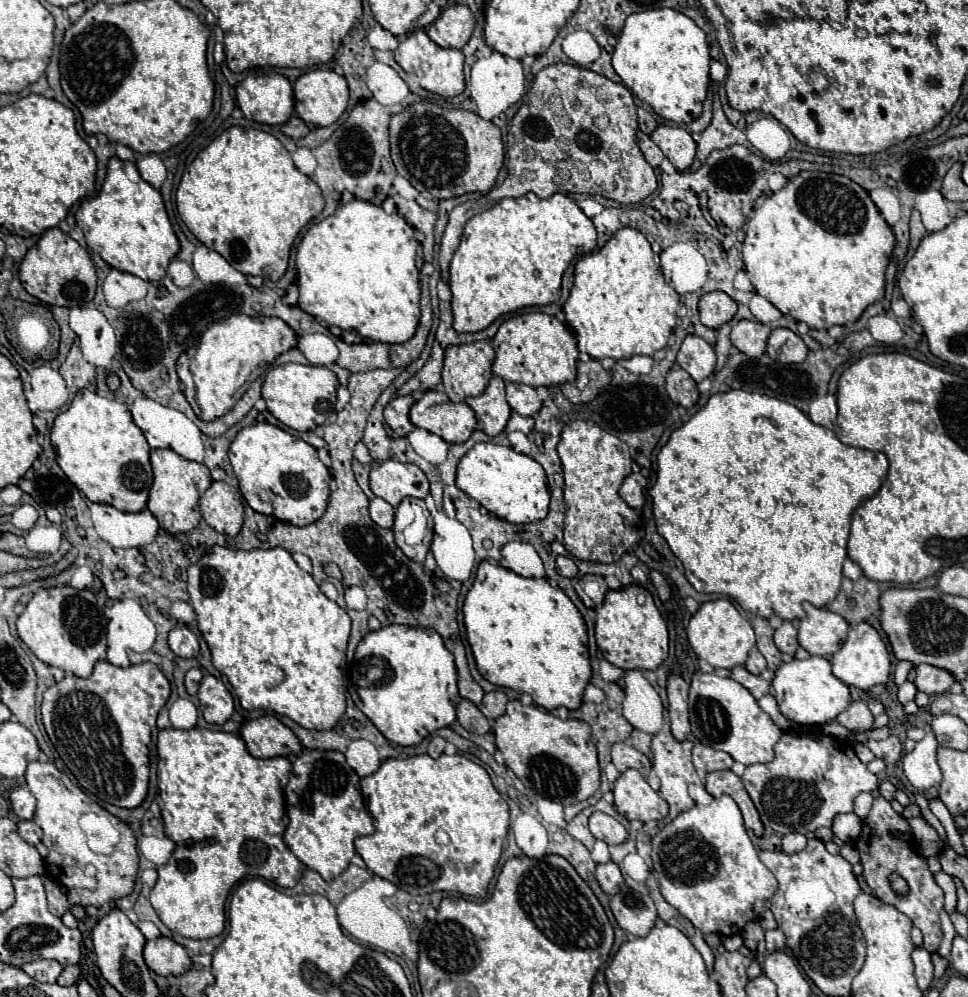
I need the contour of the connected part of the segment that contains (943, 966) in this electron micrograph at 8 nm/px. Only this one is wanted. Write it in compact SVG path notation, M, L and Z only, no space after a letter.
M933 952L931 960L933 960L933 968L935 968L935 978L941 978L949 966L949 960L945 956L941 956L939 952Z

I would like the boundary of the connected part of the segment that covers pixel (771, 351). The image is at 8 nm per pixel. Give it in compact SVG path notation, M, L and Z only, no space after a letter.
M775 328L767 340L767 356L775 362L793 364L803 362L807 356L805 342L789 328Z

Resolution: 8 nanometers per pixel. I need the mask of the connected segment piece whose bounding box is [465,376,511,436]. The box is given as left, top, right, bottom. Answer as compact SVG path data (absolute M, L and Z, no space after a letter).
M493 376L487 390L481 396L467 398L465 402L477 414L477 422L481 424L487 436L497 436L505 430L511 408L505 400L505 382L501 378Z

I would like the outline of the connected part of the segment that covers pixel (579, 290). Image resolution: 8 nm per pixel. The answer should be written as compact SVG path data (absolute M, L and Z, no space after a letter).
M621 228L601 250L577 260L575 286L563 312L581 352L597 360L605 356L623 360L635 354L653 356L667 346L681 298L665 282L658 259L659 255L651 250L651 244L639 230Z

